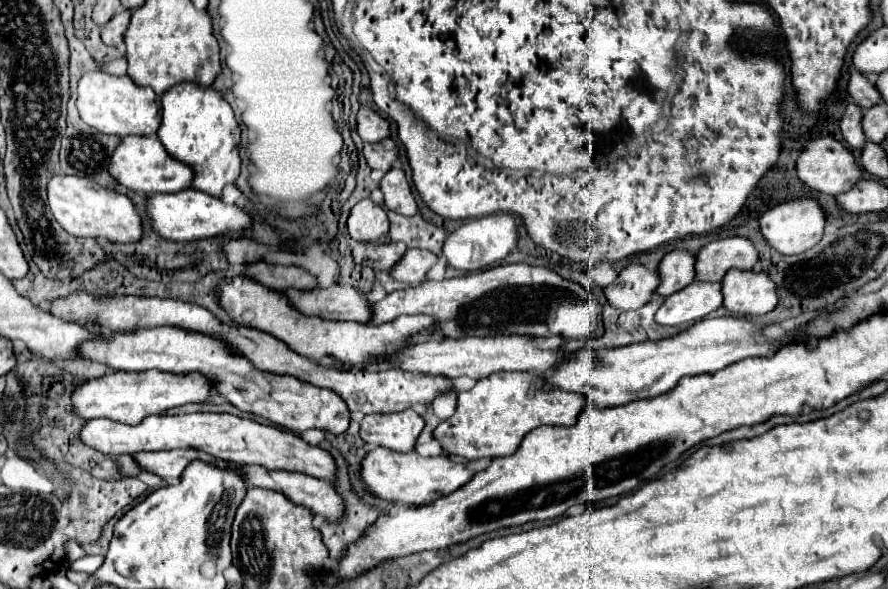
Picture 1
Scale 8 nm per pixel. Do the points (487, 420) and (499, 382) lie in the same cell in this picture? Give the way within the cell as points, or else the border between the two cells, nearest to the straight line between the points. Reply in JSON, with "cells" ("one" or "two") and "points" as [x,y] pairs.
{"cells":"one","points":[[495,401]]}

